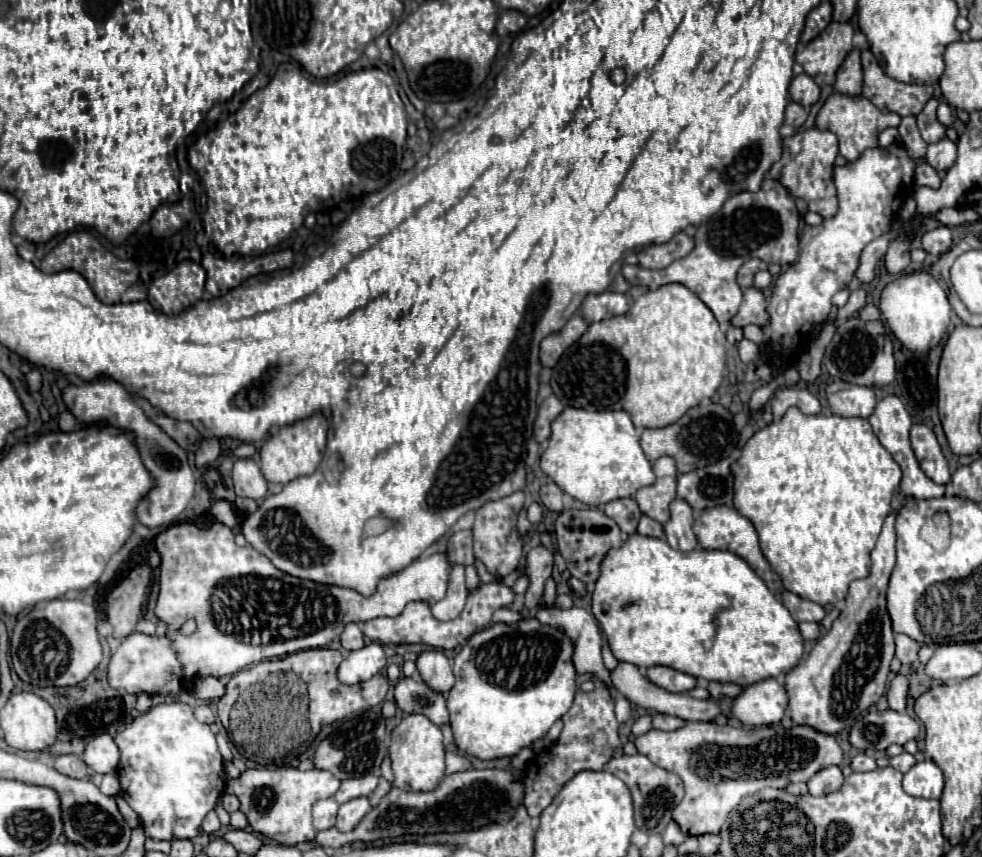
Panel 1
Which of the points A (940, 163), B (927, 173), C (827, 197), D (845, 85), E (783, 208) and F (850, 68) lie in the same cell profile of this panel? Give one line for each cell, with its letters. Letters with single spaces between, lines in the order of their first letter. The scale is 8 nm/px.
A
B
C
D F
E

